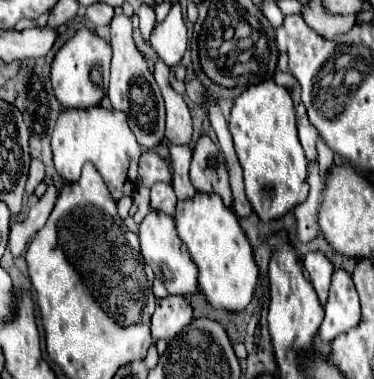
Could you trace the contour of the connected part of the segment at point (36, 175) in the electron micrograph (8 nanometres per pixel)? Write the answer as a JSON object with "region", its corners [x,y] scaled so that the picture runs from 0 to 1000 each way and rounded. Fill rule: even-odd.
{"region":[[[88,422],[88,427],[83,427],[83,443],[78,443],[78,464],[72,464],[72,512],[88,512],[94,491],[99,491],[104,480],[115,480],[115,470],[120,470],[120,443],[115,443],[115,433],[110,433],[104,422]]]}

